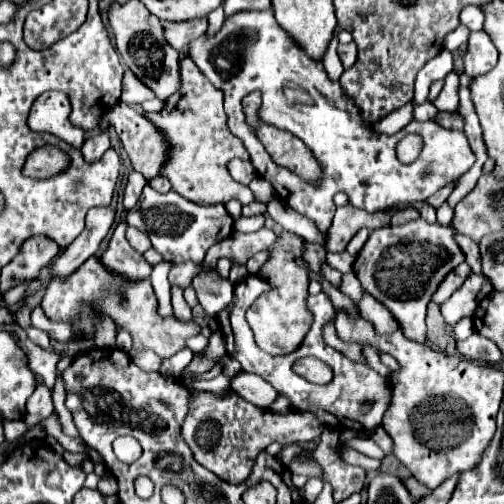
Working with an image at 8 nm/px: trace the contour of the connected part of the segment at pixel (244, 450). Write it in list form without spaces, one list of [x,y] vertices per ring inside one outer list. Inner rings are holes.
[[[191,390],[191,412],[183,422],[181,434],[189,444],[195,460],[203,464],[207,470],[217,474],[221,480],[239,484],[243,482],[261,450],[265,450],[271,442],[289,444],[307,444],[319,438],[323,432],[323,424],[313,416],[313,412],[295,412],[295,414],[271,414],[269,410],[261,410],[235,392],[225,398],[215,398],[207,392]]]

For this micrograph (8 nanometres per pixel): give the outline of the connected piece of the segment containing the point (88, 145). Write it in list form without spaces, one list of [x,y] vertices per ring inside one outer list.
[[[101,132],[101,134],[93,136],[93,138],[87,138],[83,148],[81,148],[85,160],[89,160],[89,162],[99,160],[105,154],[105,150],[109,150],[109,136],[105,132]]]

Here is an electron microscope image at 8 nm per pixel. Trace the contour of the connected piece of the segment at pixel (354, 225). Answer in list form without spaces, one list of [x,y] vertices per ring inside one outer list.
[[[341,206],[335,212],[333,224],[329,228],[329,236],[327,236],[327,250],[329,252],[345,252],[347,242],[353,238],[353,234],[359,228],[367,228],[367,230],[375,230],[381,226],[389,224],[391,214],[389,212],[375,212],[369,214],[365,210],[353,208],[353,206]]]

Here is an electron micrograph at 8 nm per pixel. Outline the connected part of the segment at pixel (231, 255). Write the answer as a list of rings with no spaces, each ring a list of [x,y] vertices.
[[[261,228],[251,234],[235,232],[233,236],[229,236],[229,240],[221,240],[213,248],[209,248],[209,252],[205,254],[205,264],[213,268],[217,260],[223,256],[233,262],[245,264],[253,254],[267,250],[273,242],[275,242],[275,232],[269,228]]]

